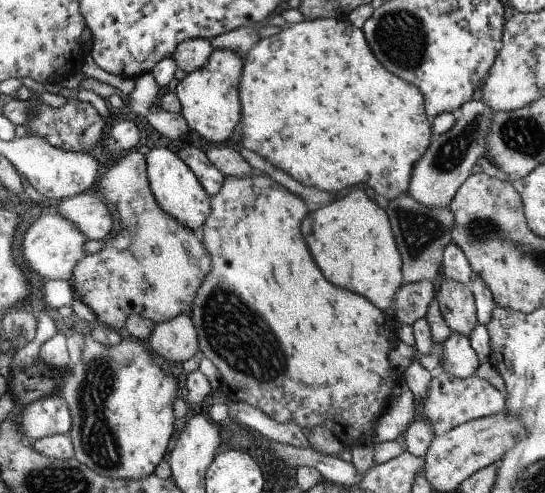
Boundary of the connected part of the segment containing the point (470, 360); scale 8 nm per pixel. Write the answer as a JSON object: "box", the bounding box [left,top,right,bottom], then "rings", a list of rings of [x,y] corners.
{"box":[441,331,481,379],"rings":[[[452,331],[451,336],[441,345],[441,368],[458,379],[468,379],[476,375],[481,363],[476,352],[471,348],[469,338]]]}

